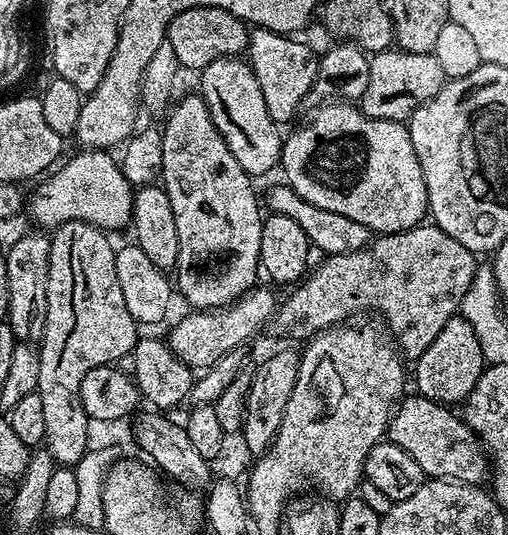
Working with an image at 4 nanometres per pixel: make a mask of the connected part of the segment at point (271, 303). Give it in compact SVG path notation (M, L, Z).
M256 286L251 291L244 294L240 300L235 301L234 304L227 305L225 310L191 310L188 311L188 316L183 316L171 328L171 333L165 336L165 343L171 349L171 353L177 358L181 358L181 362L185 362L192 370L206 370L221 358L225 358L231 352L242 349L243 343L246 340L251 340L259 331L264 331L265 325L270 321L275 314L277 307L277 299L270 292L270 287L262 288Z

